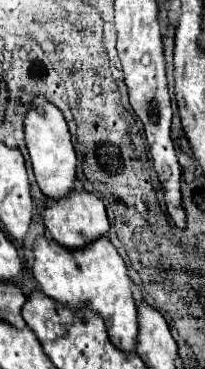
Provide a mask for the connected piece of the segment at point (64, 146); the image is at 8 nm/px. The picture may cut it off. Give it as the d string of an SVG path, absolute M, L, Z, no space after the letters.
M35 98L31 110L25 116L25 142L41 192L51 200L61 200L71 194L77 182L77 154L73 150L63 114L43 98Z

